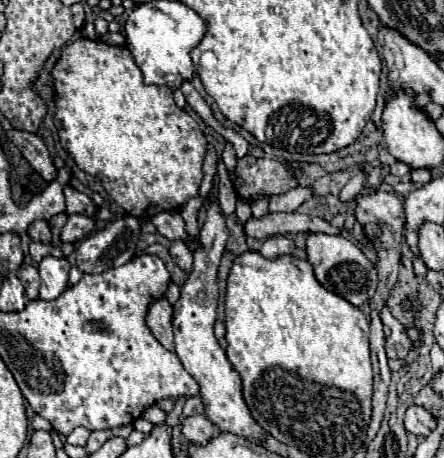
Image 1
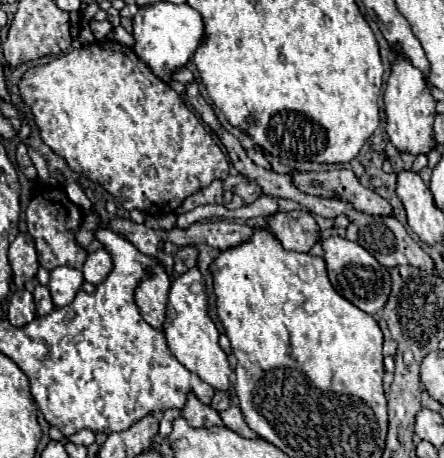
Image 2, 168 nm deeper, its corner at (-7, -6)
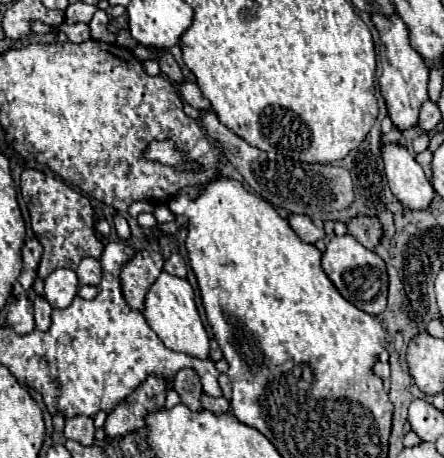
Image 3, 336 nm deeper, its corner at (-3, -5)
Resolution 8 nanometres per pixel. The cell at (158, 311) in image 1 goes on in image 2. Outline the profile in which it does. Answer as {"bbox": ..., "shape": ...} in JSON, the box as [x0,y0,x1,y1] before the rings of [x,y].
{"bbox":[136,264,168,330],"shape":[[[158,264],[154,274],[138,284],[136,290],[136,304],[140,308],[142,318],[156,330],[162,330],[164,326],[164,312],[168,304],[168,276],[164,272],[164,266]]]}

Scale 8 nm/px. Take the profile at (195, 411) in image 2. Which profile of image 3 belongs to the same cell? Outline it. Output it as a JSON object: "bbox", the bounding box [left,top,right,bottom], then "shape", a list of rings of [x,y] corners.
{"bbox":[174,367,202,411],"shape":[[[184,367],[176,373],[174,377],[174,389],[178,391],[180,399],[184,405],[188,405],[192,411],[200,411],[200,393],[202,393],[202,385],[200,385],[200,377],[194,369]]]}

